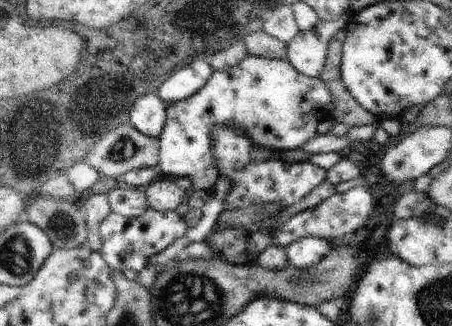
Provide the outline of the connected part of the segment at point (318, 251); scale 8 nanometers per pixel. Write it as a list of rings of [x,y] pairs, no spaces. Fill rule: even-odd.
[[[317,237],[297,239],[297,241],[293,241],[285,249],[287,267],[301,269],[301,271],[307,269],[307,267],[313,267],[315,263],[319,263],[321,259],[325,259],[325,255],[329,255],[327,241],[325,239],[317,239]]]

